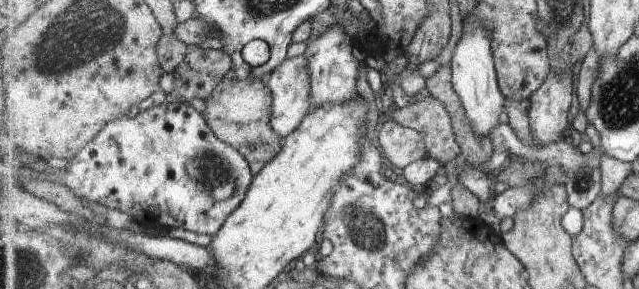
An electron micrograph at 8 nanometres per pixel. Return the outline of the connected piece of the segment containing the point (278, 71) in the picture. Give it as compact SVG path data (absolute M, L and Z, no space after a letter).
M304 56L288 58L270 73L269 86L274 94L273 128L285 139L306 117L312 108L313 77L309 69L309 59Z

